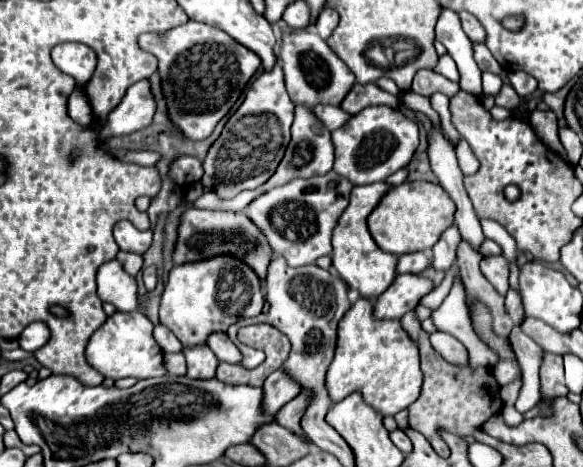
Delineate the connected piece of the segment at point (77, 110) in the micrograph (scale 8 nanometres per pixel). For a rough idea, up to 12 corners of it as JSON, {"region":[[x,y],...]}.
{"region":[[85,94],[69,98],[69,112],[81,126],[89,126],[93,114]]}

